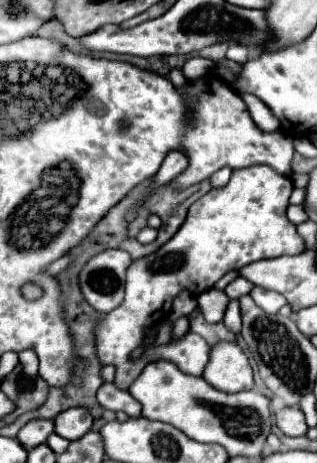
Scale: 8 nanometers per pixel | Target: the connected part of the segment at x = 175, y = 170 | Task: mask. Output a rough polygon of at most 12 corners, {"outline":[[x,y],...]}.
{"outline":[[180,150],[168,152],[156,184],[166,184],[180,176],[188,166],[188,158]]}

